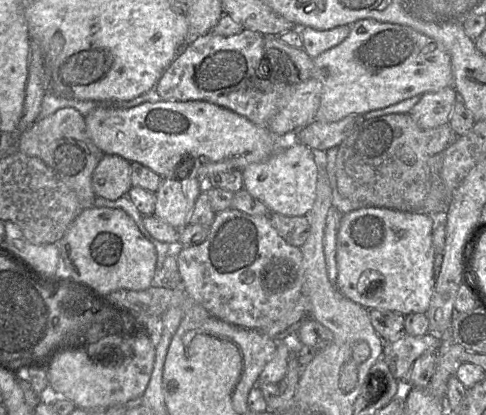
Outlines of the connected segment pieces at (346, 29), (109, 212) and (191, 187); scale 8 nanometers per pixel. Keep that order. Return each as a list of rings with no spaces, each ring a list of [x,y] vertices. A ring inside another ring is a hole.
[[[343,25],[330,30],[317,30],[312,27],[301,27],[300,34],[303,40],[303,49],[312,58],[339,45],[350,34],[351,26]]]
[[[93,206],[82,210],[57,244],[60,257],[70,269],[71,277],[87,283],[101,294],[108,295],[120,289],[142,291],[156,282],[156,249],[140,232],[134,220],[122,209]]]
[[[163,178],[155,192],[154,215],[181,230],[189,223],[196,200],[204,190],[205,181],[198,178],[175,180]]]

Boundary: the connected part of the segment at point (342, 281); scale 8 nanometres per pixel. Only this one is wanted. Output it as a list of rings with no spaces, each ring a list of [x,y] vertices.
[[[364,207],[342,216],[337,235],[337,289],[348,299],[367,309],[398,312],[404,316],[428,311],[436,278],[433,230],[436,222],[446,222],[446,213],[406,212],[389,208]]]

